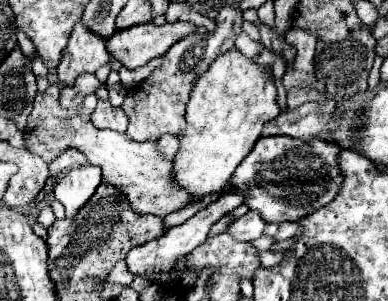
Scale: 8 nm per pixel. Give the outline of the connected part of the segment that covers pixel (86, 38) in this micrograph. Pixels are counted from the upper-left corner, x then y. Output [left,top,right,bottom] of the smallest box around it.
[57,22,109,86]

